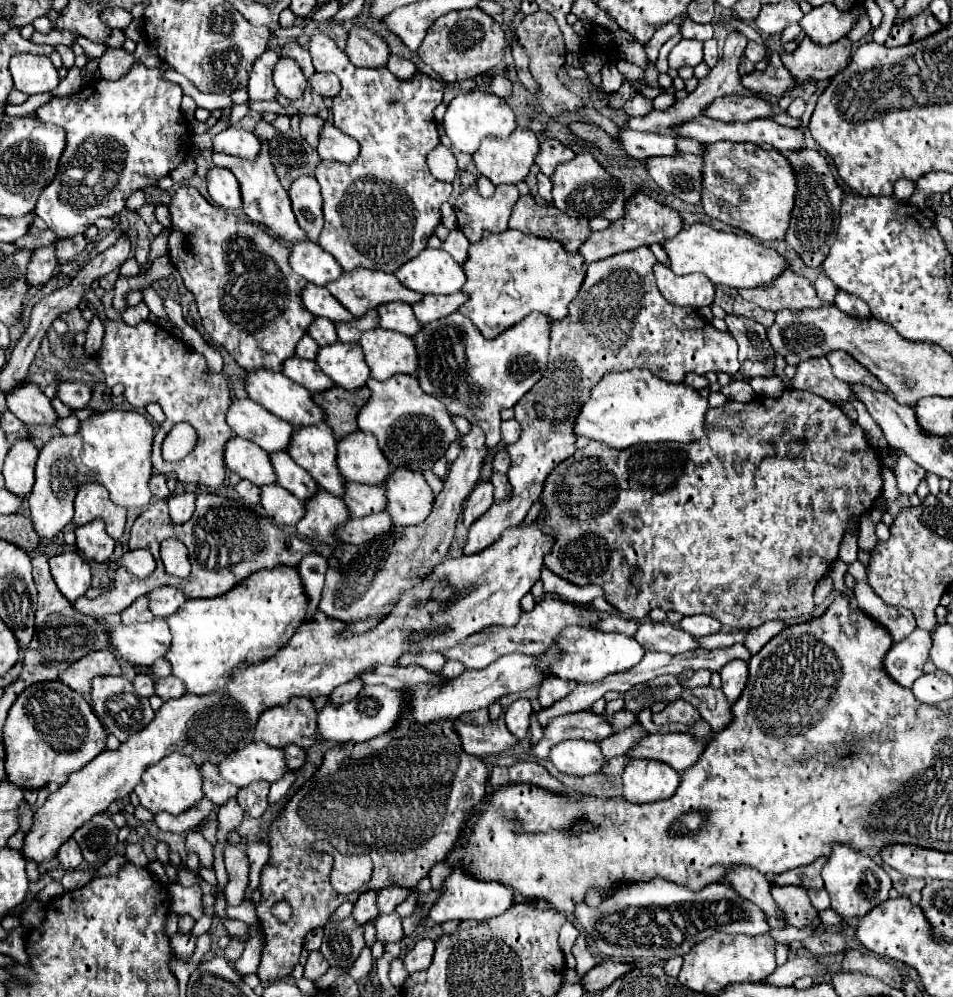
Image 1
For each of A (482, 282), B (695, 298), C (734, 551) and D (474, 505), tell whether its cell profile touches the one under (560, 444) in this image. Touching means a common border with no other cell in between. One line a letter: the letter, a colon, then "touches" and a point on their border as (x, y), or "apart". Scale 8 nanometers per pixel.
A: touches (573, 298)
B: touches (664, 297)
C: touches (553, 470)
D: touches (480, 515)

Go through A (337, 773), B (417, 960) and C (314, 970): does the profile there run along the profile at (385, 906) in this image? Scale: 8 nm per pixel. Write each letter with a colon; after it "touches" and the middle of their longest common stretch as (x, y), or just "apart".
A: touches (397, 885)
B: apart
C: apart

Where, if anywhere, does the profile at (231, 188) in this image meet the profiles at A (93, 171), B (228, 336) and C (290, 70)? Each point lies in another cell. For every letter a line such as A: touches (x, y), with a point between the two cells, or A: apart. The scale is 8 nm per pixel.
A: apart
B: touches (223, 208)
C: apart

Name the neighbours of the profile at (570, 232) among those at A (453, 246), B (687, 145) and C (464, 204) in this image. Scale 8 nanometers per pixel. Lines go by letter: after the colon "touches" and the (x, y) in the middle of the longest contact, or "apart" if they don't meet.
A: apart
B: apart
C: touches (511, 211)

